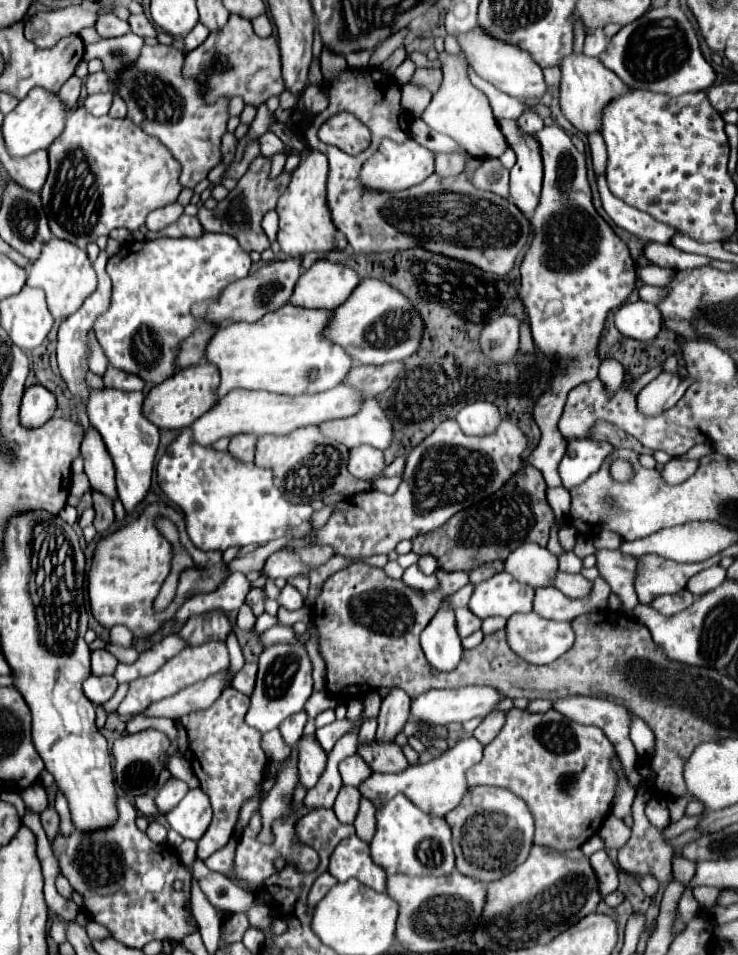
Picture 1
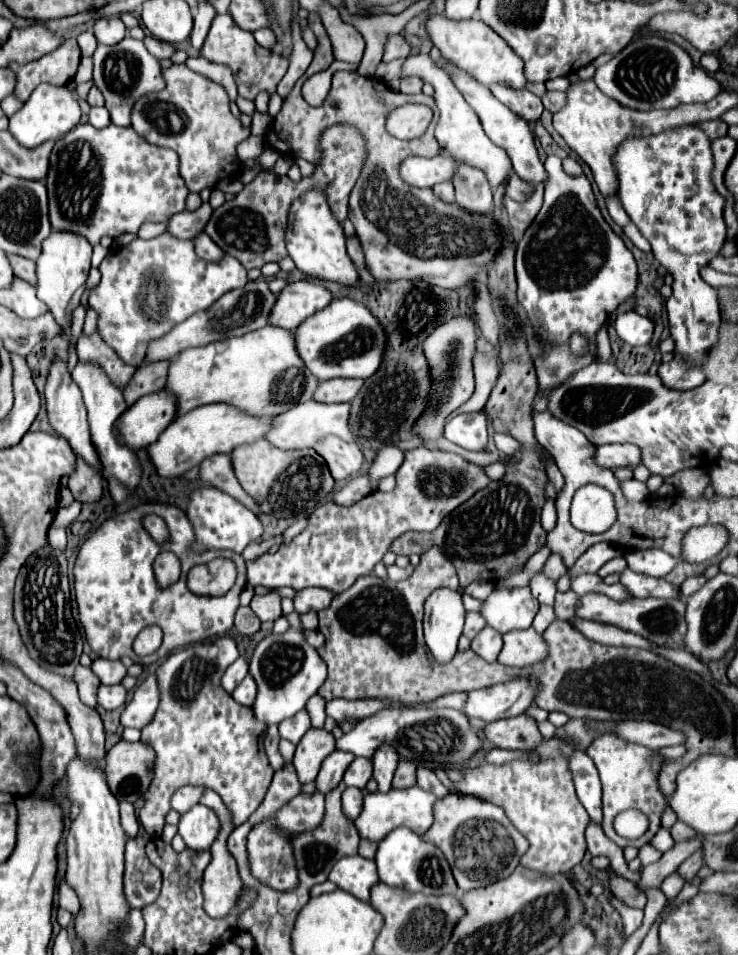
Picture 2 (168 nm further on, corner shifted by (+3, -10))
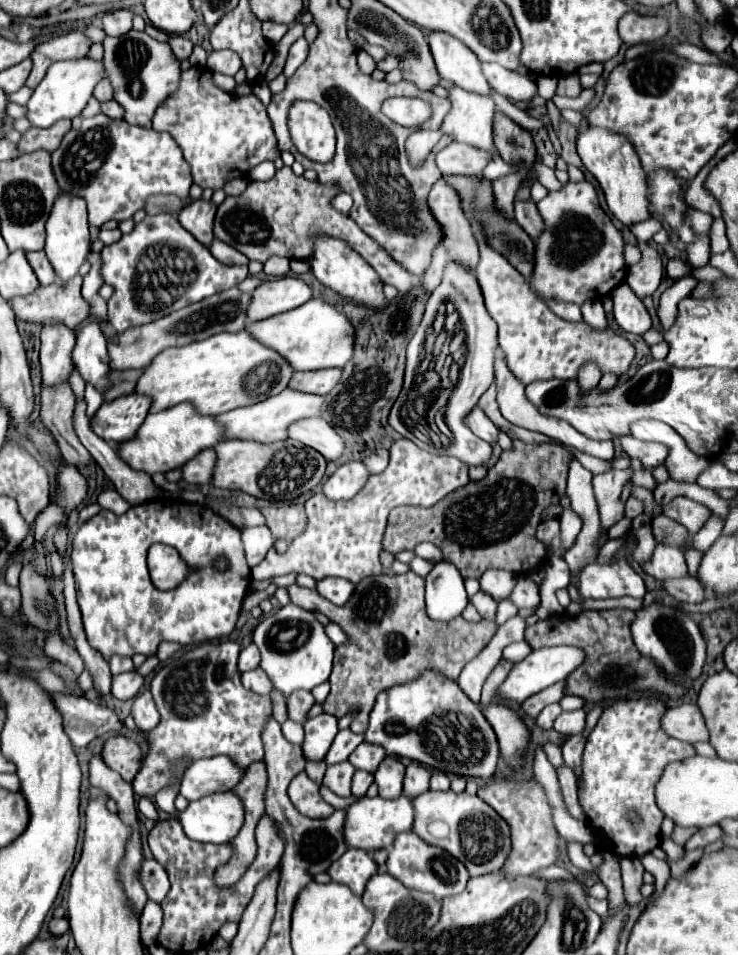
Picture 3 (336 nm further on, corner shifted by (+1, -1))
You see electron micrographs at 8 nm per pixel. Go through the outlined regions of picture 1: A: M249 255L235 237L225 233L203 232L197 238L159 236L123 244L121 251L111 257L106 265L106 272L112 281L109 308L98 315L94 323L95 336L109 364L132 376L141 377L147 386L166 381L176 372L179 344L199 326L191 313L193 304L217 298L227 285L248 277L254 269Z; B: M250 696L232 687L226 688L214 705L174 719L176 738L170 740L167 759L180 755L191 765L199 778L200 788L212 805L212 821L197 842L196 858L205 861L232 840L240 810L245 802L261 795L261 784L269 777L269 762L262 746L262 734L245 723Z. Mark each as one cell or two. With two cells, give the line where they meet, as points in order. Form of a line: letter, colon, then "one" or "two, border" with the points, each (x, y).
A: one
B: one

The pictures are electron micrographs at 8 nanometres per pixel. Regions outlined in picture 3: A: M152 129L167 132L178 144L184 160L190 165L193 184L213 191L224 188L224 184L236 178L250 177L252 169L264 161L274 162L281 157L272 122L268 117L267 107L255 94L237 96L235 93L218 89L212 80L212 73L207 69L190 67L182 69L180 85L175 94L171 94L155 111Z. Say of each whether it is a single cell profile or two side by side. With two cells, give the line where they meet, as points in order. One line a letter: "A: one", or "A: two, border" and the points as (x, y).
A: one

